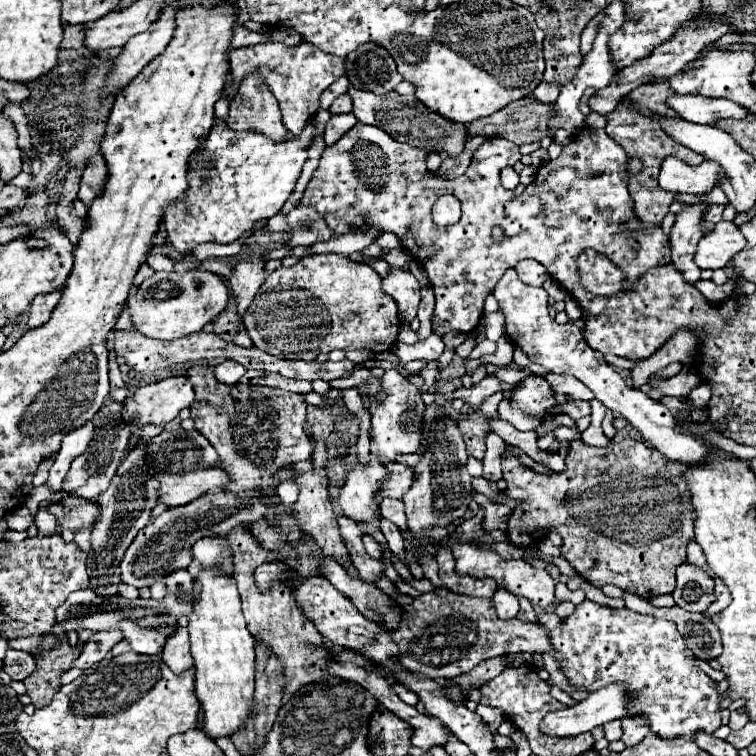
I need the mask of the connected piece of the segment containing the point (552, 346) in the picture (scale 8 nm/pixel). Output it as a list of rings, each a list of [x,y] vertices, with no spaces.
[[[508,269],[494,287],[494,297],[498,299],[500,311],[504,313],[504,333],[506,337],[522,349],[532,363],[546,367],[556,375],[572,375],[582,381],[594,397],[604,403],[610,411],[618,411],[640,435],[658,449],[664,457],[680,463],[700,463],[704,459],[706,447],[692,439],[688,429],[680,427],[668,407],[650,399],[646,393],[630,389],[620,373],[616,373],[602,357],[602,353],[590,349],[578,325],[558,325],[548,313],[548,293],[540,287],[530,287],[522,283],[514,269]]]

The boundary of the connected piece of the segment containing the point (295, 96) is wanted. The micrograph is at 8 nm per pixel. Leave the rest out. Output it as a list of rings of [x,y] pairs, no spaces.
[[[302,41],[296,47],[288,47],[284,43],[264,43],[254,47],[232,49],[228,53],[228,59],[230,59],[230,71],[234,75],[234,85],[228,89],[228,97],[230,99],[234,97],[246,73],[258,69],[264,75],[264,81],[270,87],[270,91],[276,95],[282,111],[282,123],[292,135],[298,135],[306,125],[306,121],[310,121],[318,113],[322,91],[328,85],[332,85],[338,77],[346,75],[346,57],[324,53],[316,45],[310,45],[308,41]]]

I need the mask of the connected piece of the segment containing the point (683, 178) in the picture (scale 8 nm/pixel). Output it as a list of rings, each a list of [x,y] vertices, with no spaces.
[[[668,157],[662,163],[658,183],[666,191],[706,195],[718,185],[718,179],[722,175],[722,167],[716,161],[704,161],[692,167],[680,161],[678,157]]]

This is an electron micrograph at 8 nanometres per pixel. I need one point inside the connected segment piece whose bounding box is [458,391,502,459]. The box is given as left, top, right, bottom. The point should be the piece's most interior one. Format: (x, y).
(474, 424)

